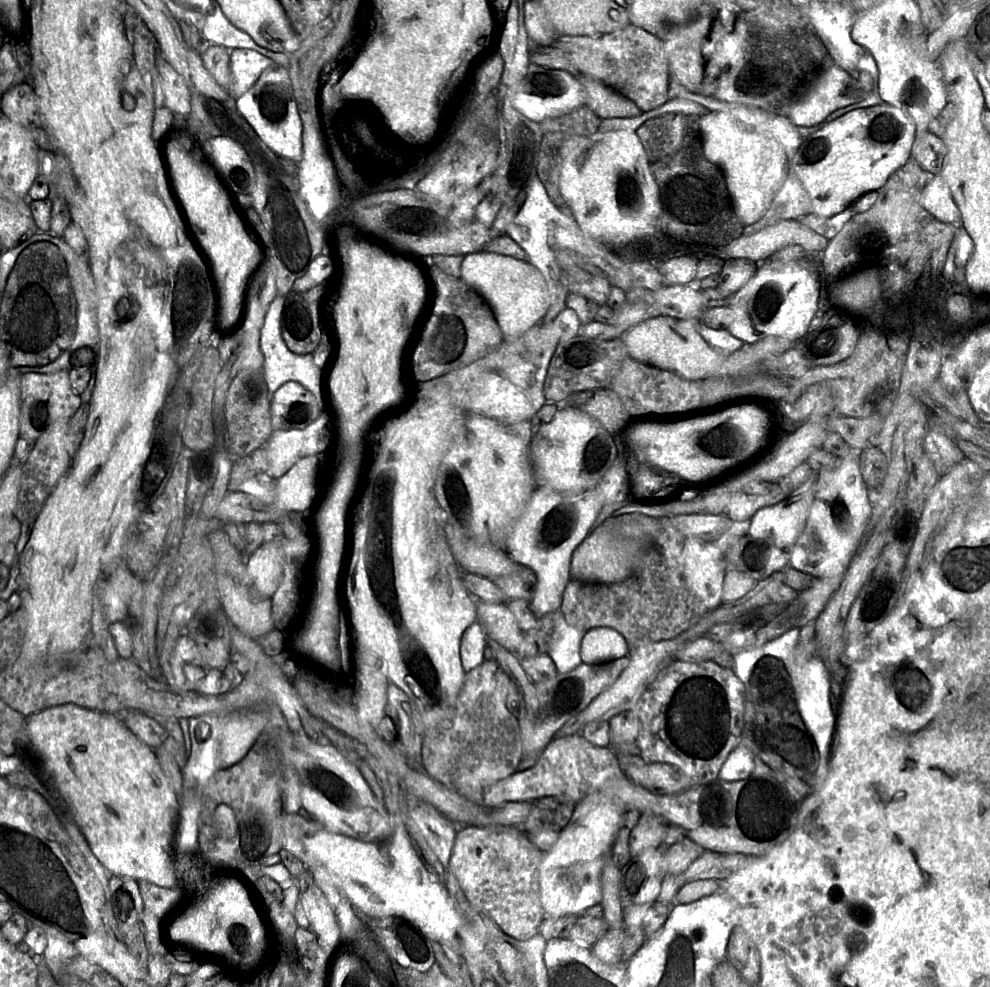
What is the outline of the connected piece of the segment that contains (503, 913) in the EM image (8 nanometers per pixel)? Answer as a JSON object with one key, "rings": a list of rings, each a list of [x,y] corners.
{"rings":[[[458,827],[448,868],[474,909],[490,918],[504,933],[516,939],[529,939],[539,933],[545,913],[540,899],[539,866],[543,854],[520,827]]]}

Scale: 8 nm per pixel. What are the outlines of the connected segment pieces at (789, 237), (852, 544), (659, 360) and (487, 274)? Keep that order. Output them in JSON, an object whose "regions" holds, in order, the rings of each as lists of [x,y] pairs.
{"regions":[[[[787,219],[770,225],[750,236],[742,236],[738,238],[733,243],[726,246],[726,253],[734,258],[755,261],[775,251],[792,247],[823,253],[828,243],[828,239],[804,226],[799,220]]],[[[850,449],[830,475],[819,482],[805,526],[792,547],[790,566],[818,578],[842,575],[846,571],[871,516],[870,488],[864,483],[859,468],[860,451]]],[[[657,316],[633,326],[622,336],[628,356],[687,380],[703,380],[720,375],[725,355],[718,353],[702,338],[695,328],[696,321]]],[[[486,251],[464,256],[461,278],[490,304],[503,333],[504,342],[513,342],[540,323],[549,308],[549,290],[540,271],[529,262]]]]}

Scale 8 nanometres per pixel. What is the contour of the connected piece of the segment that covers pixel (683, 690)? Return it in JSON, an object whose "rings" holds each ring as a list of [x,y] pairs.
{"rings":[[[676,660],[665,666],[647,685],[631,711],[636,715],[639,722],[637,741],[640,748],[640,755],[643,760],[645,760],[646,763],[665,763],[676,767],[682,777],[683,789],[686,789],[695,785],[706,784],[719,778],[718,775],[721,767],[732,750],[741,742],[744,718],[744,688],[734,669],[721,667],[711,660]]]}

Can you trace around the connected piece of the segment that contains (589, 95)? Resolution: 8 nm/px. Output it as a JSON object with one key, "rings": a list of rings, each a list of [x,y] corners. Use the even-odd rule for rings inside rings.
{"rings":[[[578,74],[578,78],[586,91],[586,106],[601,119],[630,118],[639,116],[642,110],[629,98],[608,87],[603,82]]]}

